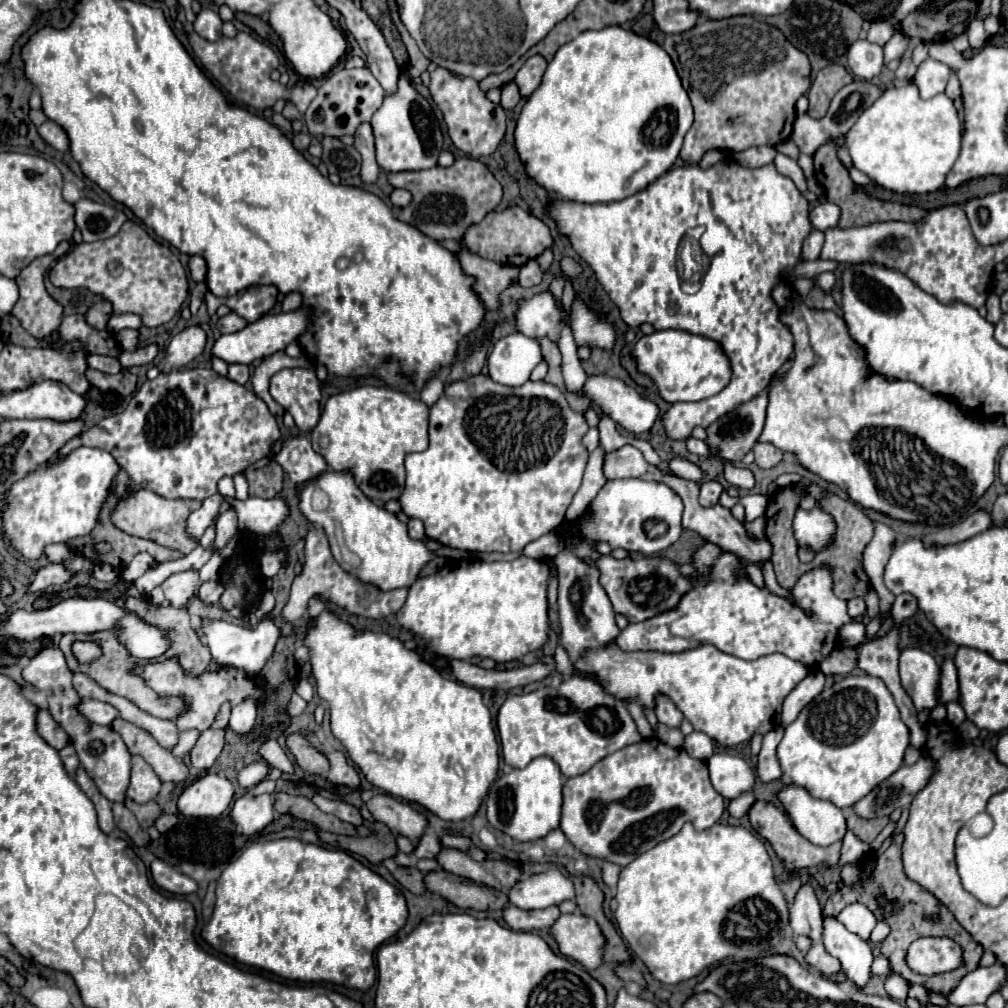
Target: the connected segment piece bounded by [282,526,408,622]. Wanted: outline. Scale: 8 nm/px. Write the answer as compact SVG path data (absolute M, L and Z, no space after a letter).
M316 526L316 528L312 528L308 532L308 542L306 542L306 552L304 552L304 564L302 564L300 574L294 576L290 600L284 606L282 616L288 622L296 622L296 620L300 620L308 612L308 600L310 598L322 598L322 600L338 604L340 608L346 608L350 614L380 620L380 618L386 618L390 614L396 614L402 608L402 604L406 600L406 594L408 594L408 588L398 588L398 590L382 592L382 590L370 586L370 584L362 584L360 580L356 580L354 576L350 576L348 572L344 572L336 564L332 552L330 552L324 528Z

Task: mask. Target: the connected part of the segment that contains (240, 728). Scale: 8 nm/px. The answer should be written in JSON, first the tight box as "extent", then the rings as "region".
{"extent":[228,700,256,736],"region":[[[244,700],[242,704],[232,708],[228,728],[240,736],[246,736],[252,730],[254,722],[256,722],[256,704],[254,700]]]}

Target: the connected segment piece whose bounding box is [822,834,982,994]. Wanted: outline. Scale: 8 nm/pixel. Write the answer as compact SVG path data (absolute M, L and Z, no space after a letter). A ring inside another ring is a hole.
M898 834L894 838L894 842L890 844L890 848L880 852L874 858L874 866L870 870L870 876L864 882L858 882L858 862L842 866L842 870L840 870L842 886L840 886L838 892L834 892L828 898L822 912L824 912L824 916L838 916L840 910L846 904L852 904L852 902L864 904L876 916L876 920L882 920L882 922L886 922L890 926L890 934L882 944L882 954L890 960L892 970L902 974L908 982L922 984L926 990L932 990L932 992L938 992L938 994L948 994L960 982L960 978L964 974L978 968L978 962L980 962L980 956L982 956L982 946L972 940L972 936L944 908L944 904L940 904L926 888L922 888L918 882L912 882L904 874L904 868L902 868L902 842L904 842L904 836ZM920 936L948 936L948 938L956 940L956 944L960 944L960 948L964 952L964 964L960 968L956 968L956 972L944 972L944 974L936 974L936 976L920 976L920 974L912 972L908 968L906 954L908 954L910 942L918 940Z

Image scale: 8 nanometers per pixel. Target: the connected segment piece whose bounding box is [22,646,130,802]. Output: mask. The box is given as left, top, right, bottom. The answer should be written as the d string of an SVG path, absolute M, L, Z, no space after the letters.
M48 646L48 648L40 650L30 660L30 664L24 668L22 676L24 676L26 682L30 682L38 690L46 692L48 704L50 704L48 710L50 710L52 718L70 736L70 742L76 748L80 764L84 766L88 776L94 780L100 794L106 796L110 802L122 802L126 798L126 788L128 788L128 782L130 782L130 752L128 752L124 740L120 738L120 734L116 734L110 726L92 724L76 712L74 704L78 704L80 698L78 698L78 694L72 686L72 672L66 666L62 650L58 646Z

